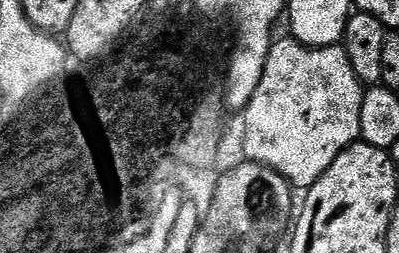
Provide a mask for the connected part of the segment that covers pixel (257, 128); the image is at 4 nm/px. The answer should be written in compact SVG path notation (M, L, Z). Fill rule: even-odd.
M276 40L272 44L261 83L257 83L253 99L249 99L246 109L242 110L242 156L277 171L296 190L306 191L315 186L317 179L321 179L325 171L329 171L333 159L337 159L341 151L360 140L361 103L365 89L359 84L342 44L310 49L300 41L286 40Z

